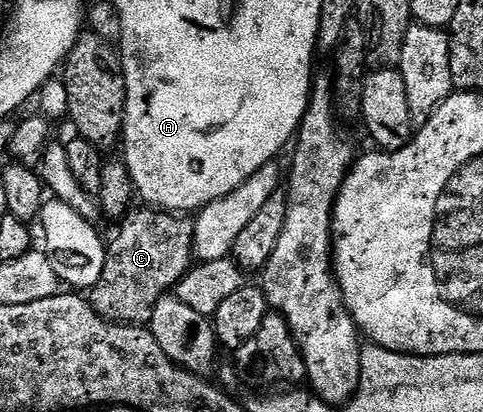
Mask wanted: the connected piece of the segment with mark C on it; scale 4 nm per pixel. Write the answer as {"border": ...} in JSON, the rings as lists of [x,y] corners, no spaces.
{"border":[[[165,209],[153,210],[131,210],[121,220],[118,236],[111,243],[109,240],[105,248],[102,272],[88,298],[96,313],[109,323],[146,327],[162,296],[177,288],[195,262],[194,219],[179,217]]]}

